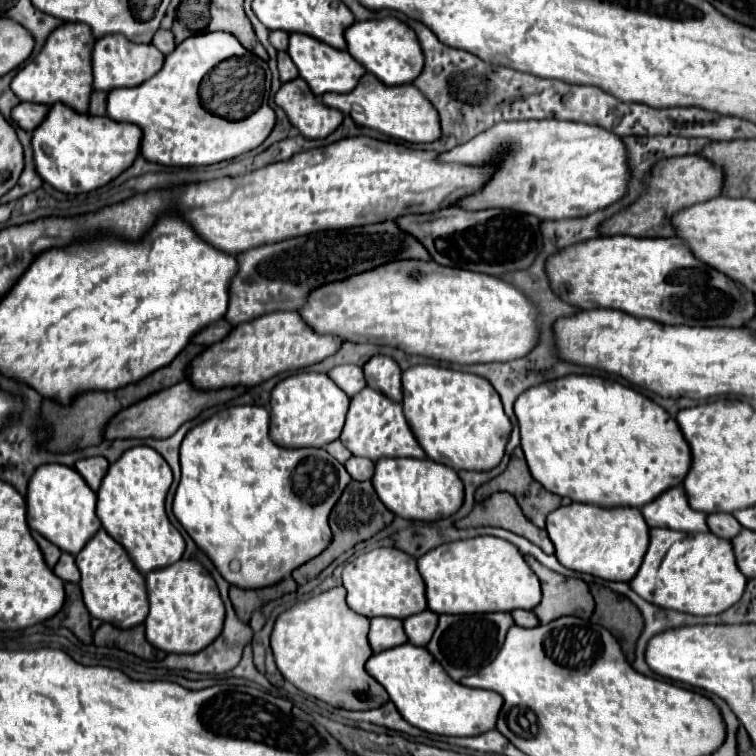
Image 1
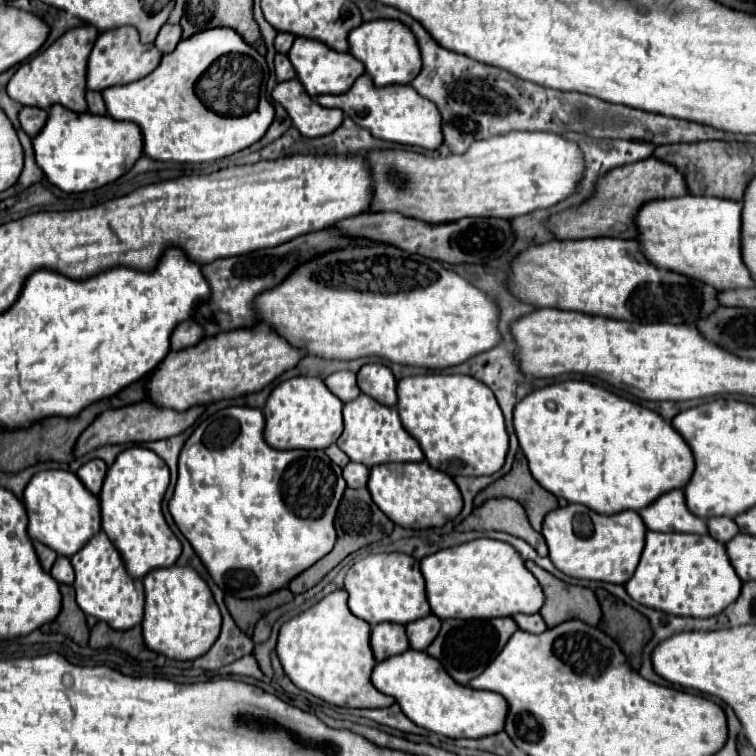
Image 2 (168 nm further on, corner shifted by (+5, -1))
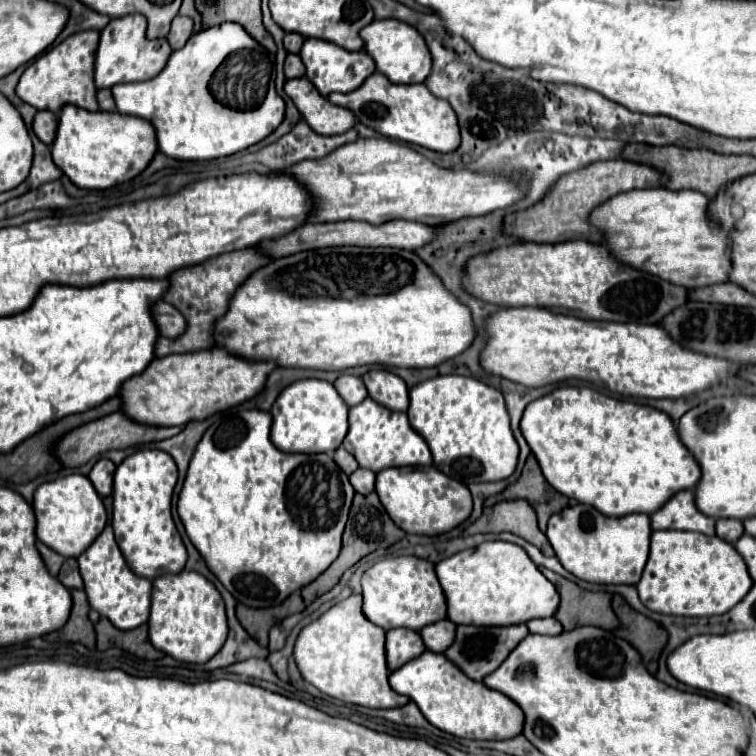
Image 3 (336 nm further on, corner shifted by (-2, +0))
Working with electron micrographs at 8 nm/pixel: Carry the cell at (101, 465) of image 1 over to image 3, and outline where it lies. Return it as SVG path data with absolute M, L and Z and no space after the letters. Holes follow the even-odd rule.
M101 458L89 472L89 480L95 486L95 490L101 496L109 496L113 490L113 474L115 474L115 464L107 458Z

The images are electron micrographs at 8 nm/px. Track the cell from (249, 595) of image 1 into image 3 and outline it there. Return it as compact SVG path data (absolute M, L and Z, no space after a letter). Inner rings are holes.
M299 592L291 594L287 600L283 600L277 606L271 608L249 608L243 604L237 604L237 618L241 622L241 626L261 644L267 646L267 634L271 630L273 624L281 622L285 616L301 612L305 608L305 602L301 598Z

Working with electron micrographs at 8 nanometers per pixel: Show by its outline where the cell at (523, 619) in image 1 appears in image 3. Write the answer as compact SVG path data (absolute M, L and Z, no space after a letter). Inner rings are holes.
M553 616L529 620L529 622L527 622L527 628L529 628L529 632L533 632L533 634L549 634L549 636L555 636L555 634L561 634L561 632L563 632L563 626L561 626Z

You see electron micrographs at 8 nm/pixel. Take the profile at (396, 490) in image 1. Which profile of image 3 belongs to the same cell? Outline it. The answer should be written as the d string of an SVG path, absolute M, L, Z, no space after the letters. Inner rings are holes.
M405 466L405 468L385 468L377 472L375 492L381 504L389 512L391 520L409 534L435 536L453 530L471 516L471 492L465 484L455 478L445 476L435 466Z

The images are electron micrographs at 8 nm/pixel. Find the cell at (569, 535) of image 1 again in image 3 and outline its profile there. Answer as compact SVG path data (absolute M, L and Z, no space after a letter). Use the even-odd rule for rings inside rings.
M585 504L563 508L559 514L553 514L547 524L547 538L563 568L595 584L637 584L647 562L649 536L651 522L647 514L609 518Z

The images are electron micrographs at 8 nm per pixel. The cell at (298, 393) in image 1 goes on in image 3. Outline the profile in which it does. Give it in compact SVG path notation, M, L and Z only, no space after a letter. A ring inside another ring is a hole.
M319 378L297 380L279 394L271 408L271 442L283 452L333 452L347 434L347 410L349 406L343 402L333 384Z

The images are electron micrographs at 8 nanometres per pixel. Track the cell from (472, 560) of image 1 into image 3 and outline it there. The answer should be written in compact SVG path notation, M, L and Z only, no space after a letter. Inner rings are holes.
M489 540L477 548L461 550L437 562L435 572L447 598L447 618L455 624L519 624L553 616L559 606L555 586L529 560L527 552L511 542Z

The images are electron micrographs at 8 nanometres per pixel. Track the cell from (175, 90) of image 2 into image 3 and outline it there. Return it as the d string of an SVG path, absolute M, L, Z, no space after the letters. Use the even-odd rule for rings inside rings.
M225 22L221 26L213 26L213 28L201 30L201 32L193 34L181 50L175 50L171 54L167 66L155 78L151 78L147 82L117 84L111 90L99 90L97 92L99 108L105 110L105 112L115 112L115 104L117 104L117 110L121 114L139 116L139 118L151 122L155 132L157 132L159 152L163 152L169 158L177 158L177 160L213 160L213 158L235 154L239 150L245 150L245 148L261 142L263 138L267 138L281 124L283 112L285 112L285 102L275 92L275 88L269 86L267 94L265 94L265 100L255 110L231 110L231 108L215 102L215 98L211 96L207 84L209 84L213 72L219 68L219 64L229 54L233 54L237 50L245 50L245 48L247 50L255 50L257 46L259 44L245 32L245 28L241 28L239 24L233 24L233 22Z

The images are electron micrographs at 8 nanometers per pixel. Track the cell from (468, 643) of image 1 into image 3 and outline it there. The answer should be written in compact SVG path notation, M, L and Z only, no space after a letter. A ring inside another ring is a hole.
M525 624L513 626L457 626L453 644L443 652L461 672L465 672L471 680L481 682L487 674L501 666L501 662L509 656L509 652L529 634Z

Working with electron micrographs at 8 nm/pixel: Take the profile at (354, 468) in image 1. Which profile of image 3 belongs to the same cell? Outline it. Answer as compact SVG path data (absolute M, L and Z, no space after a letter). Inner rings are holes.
M357 468L349 478L351 478L355 492L359 492L359 494L369 494L375 490L375 474L371 470Z

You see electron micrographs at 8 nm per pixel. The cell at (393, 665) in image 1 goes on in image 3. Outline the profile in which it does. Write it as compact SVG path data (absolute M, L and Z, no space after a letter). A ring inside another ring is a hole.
M425 650L417 660L409 660L393 670L389 674L389 686L397 694L409 696L433 726L457 738L507 740L509 736L521 734L521 708L509 700L509 696L487 688L483 682L469 680L453 662L445 660L443 654Z

